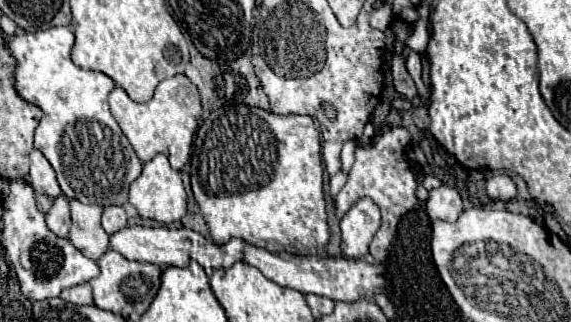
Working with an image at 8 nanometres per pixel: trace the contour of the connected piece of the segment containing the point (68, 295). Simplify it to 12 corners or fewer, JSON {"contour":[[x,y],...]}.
{"contour":[[89,282],[67,288],[61,298],[71,304],[93,304]]}

